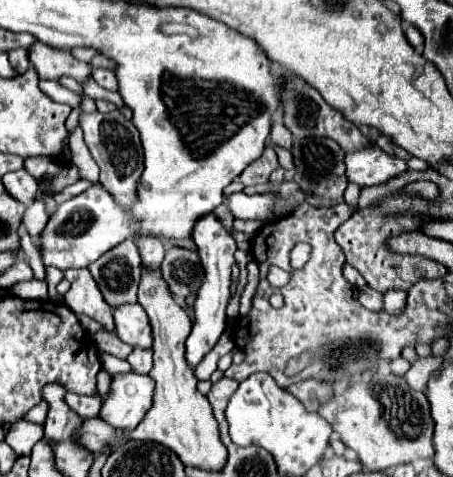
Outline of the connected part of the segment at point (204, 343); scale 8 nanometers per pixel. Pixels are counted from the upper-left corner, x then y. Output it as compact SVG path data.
M207 214L203 216L195 228L193 228L193 242L197 244L197 254L201 258L201 266L205 270L203 284L195 294L195 320L193 330L187 338L187 360L189 366L195 368L203 356L213 348L213 344L219 340L226 325L226 308L231 297L231 266L233 266L233 254L235 254L235 240L229 236L229 232L221 226L221 222Z

